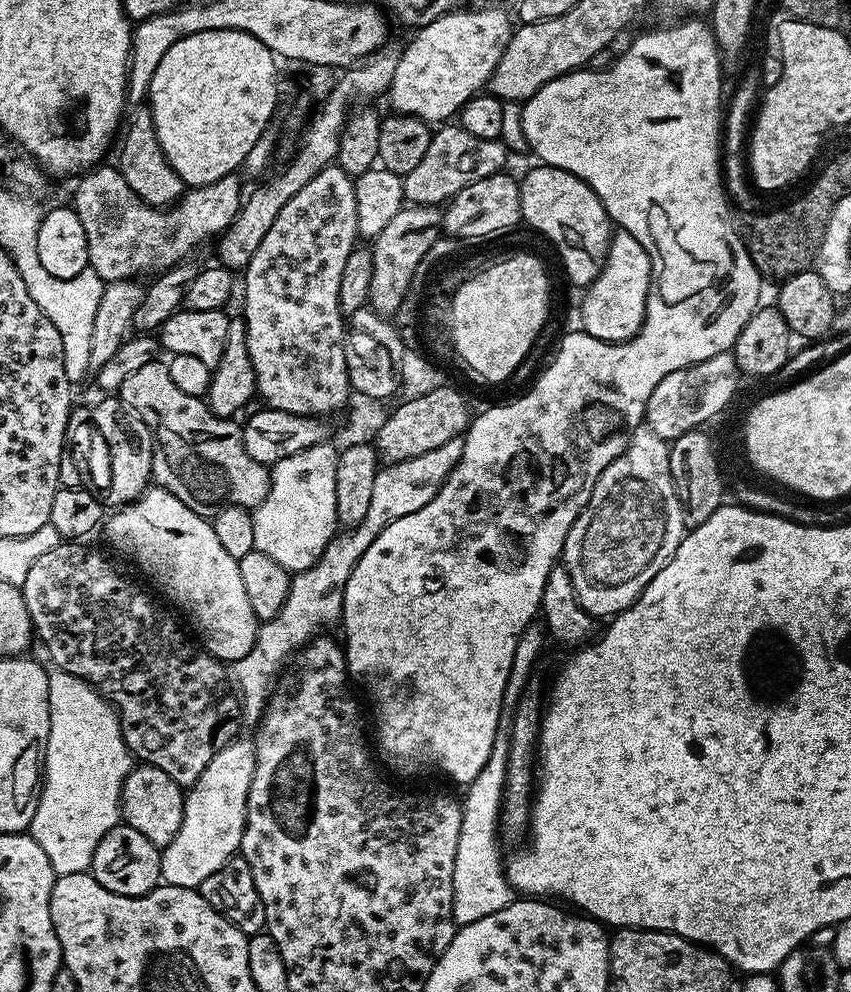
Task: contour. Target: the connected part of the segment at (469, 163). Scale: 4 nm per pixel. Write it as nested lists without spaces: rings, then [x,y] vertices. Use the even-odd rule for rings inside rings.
[[[440,126],[432,133],[430,150],[406,174],[402,179],[404,182],[404,198],[409,205],[426,204],[429,206],[440,206],[452,199],[470,182],[478,182],[478,178],[490,178],[490,174],[505,171],[509,149],[505,148],[500,140],[483,140],[474,138],[465,128],[459,126]]]

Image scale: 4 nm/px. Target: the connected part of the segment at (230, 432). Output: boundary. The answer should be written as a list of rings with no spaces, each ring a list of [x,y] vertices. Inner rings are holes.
[[[153,358],[149,364],[134,370],[126,382],[122,382],[118,393],[119,399],[126,402],[146,422],[152,432],[154,451],[152,453],[152,480],[159,487],[165,488],[178,502],[190,506],[200,516],[211,517],[222,508],[246,508],[255,510],[268,497],[270,472],[265,465],[254,462],[250,454],[246,454],[244,433],[239,423],[232,418],[215,416],[207,403],[199,396],[186,394],[186,390],[178,390],[174,386],[174,378],[170,378],[167,363]]]

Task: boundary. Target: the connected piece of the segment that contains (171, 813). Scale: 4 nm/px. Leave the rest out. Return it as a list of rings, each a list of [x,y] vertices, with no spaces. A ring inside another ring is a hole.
[[[137,763],[120,787],[120,815],[123,823],[150,838],[152,845],[162,850],[172,841],[174,834],[178,834],[178,826],[182,826],[185,795],[185,789],[174,782],[170,774],[158,770],[153,764]]]

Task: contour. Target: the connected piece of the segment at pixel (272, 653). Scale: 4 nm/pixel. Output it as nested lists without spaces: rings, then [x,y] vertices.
[[[457,438],[438,446],[438,450],[426,450],[426,454],[418,454],[418,458],[399,460],[384,466],[388,468],[381,467],[377,471],[366,518],[362,518],[356,529],[337,535],[309,568],[297,571],[298,574],[292,576],[290,594],[282,610],[278,610],[273,620],[263,621],[257,627],[256,641],[250,654],[235,661],[234,672],[236,668],[242,683],[256,684],[267,676],[275,677],[285,667],[284,659],[291,652],[299,653],[327,624],[332,624],[335,620],[337,623],[341,619],[344,610],[344,587],[350,578],[350,570],[358,562],[358,558],[366,554],[366,546],[370,546],[370,542],[374,542],[374,538],[378,538],[378,534],[382,534],[382,530],[386,530],[390,522],[406,518],[406,514],[414,514],[414,510],[422,510],[426,502],[436,497],[438,490],[462,458],[463,445],[463,439]]]

